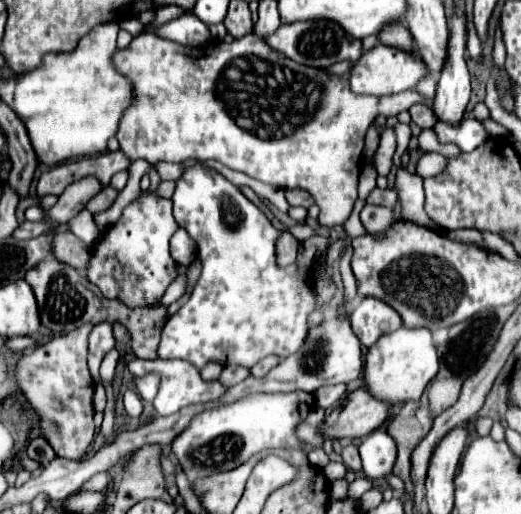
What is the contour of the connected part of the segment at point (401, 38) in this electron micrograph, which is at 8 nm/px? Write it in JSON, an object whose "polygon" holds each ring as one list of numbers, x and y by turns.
{"polygon":[[395,26,395,28,397,28,397,30,387,30,387,34,379,34,381,44,403,46,403,50,413,50,409,30,403,30,403,26]]}

